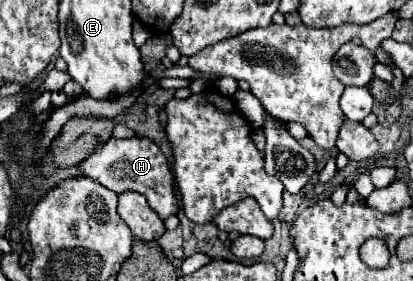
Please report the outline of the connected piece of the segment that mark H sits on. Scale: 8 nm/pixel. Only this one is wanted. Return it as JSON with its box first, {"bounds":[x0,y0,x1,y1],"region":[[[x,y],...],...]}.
{"bounds":[81,136,177,220],"region":[[[137,136],[125,138],[125,140],[109,138],[87,160],[83,160],[81,168],[87,178],[97,180],[99,184],[113,190],[115,194],[121,194],[121,188],[133,188],[135,192],[143,194],[149,206],[153,208],[153,212],[157,212],[161,220],[177,214],[177,200],[175,200],[175,188],[173,188],[175,182],[173,182],[173,174],[169,170],[167,158],[159,150],[159,146],[147,138],[137,138]]]}

